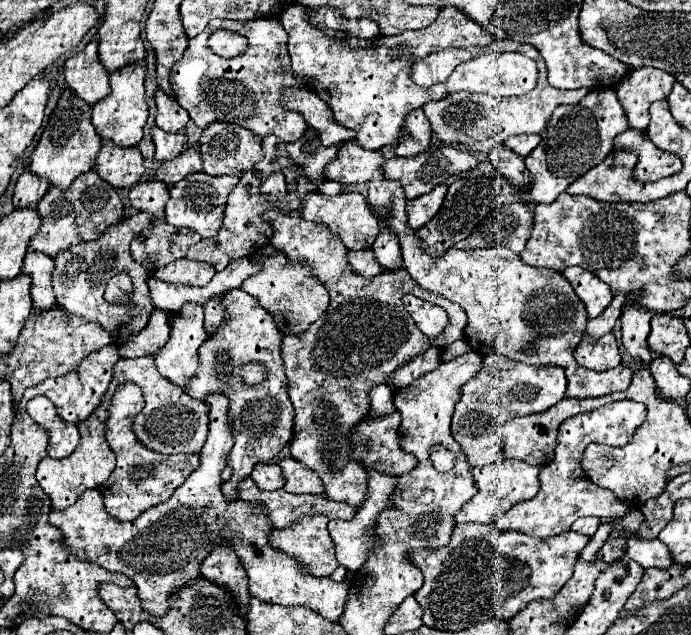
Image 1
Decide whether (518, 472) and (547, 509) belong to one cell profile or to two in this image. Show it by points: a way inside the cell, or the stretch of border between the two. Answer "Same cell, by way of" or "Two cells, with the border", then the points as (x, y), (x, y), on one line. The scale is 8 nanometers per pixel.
Two cells, with the border (494, 523), (498, 517), (503, 516), (505, 512), (514, 508), (515, 504), (530, 500), (537, 494), (540, 488), (538, 475), (542, 465)

